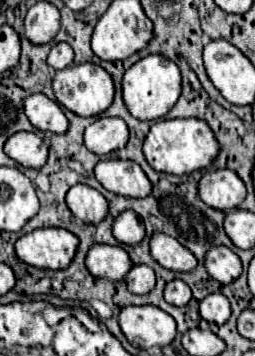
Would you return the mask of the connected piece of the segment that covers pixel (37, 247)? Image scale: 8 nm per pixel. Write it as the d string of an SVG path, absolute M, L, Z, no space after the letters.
M39 228L17 240L17 256L41 270L63 270L71 264L79 238L65 228Z

